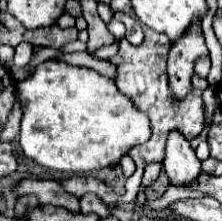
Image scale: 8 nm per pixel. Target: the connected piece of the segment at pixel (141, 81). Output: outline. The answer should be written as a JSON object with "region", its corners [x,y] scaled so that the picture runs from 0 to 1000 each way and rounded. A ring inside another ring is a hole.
{"region":[[[653,140],[653,186],[626,213],[586,213],[586,195],[559,172],[536,186],[532,204],[527,249],[491,267],[491,285],[509,285],[518,312],[527,312],[518,376],[545,403],[545,421],[563,421],[572,439],[599,439],[608,475],[671,520],[680,584],[689,584],[689,611],[653,656],[626,656],[617,674],[581,683],[581,710],[608,729],[617,774],[563,828],[572,873],[554,882],[554,910],[599,919],[617,900],[617,873],[626,873],[626,846],[635,846],[644,756],[662,738],[689,738],[689,729],[734,729],[752,611],[770,593],[806,593],[815,611],[833,611],[860,638],[869,620],[887,620],[914,593],[923,520],[914,520],[914,448],[896,430],[851,421],[851,439],[824,439],[806,457],[797,439],[779,439],[779,421],[761,403],[761,367],[752,367],[752,240],[761,240],[761,213],[770,213],[761,167],[743,167],[725,149]]]}

